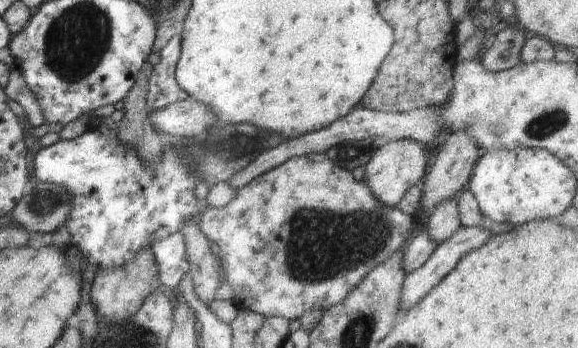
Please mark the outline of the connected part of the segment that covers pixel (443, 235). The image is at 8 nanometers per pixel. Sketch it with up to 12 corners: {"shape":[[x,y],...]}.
{"shape":[[457,197],[445,199],[425,220],[435,245],[461,227]]}

